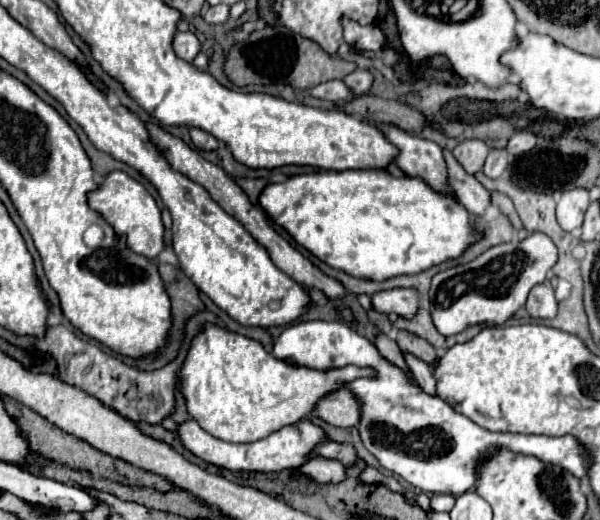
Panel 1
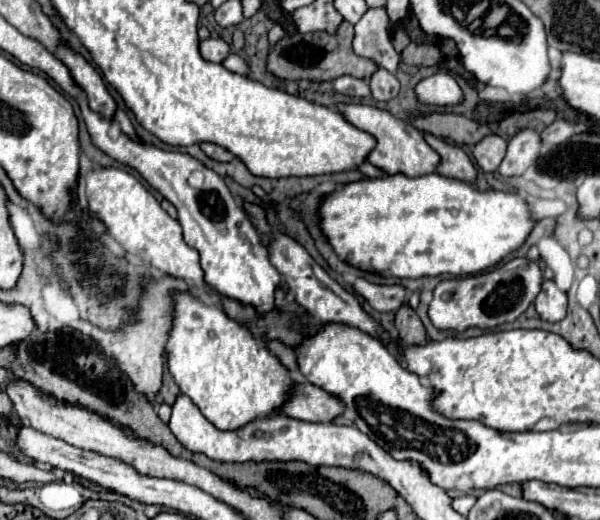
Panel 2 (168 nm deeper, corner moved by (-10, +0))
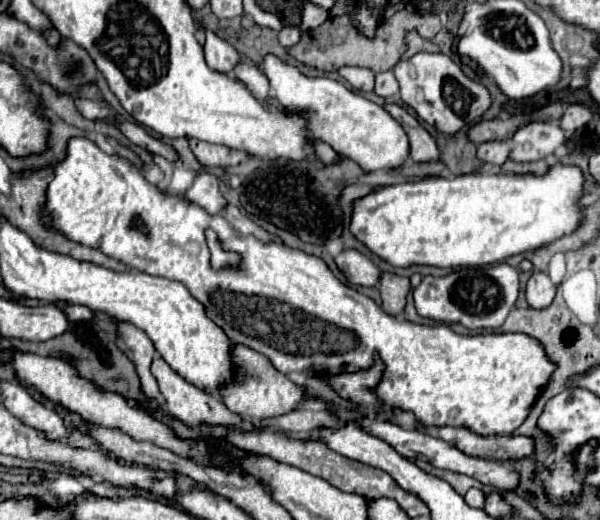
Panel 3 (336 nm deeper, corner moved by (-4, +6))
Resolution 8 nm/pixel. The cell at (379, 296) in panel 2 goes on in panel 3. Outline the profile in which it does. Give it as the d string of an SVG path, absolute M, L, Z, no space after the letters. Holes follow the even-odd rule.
M346 250L336 256L336 266L354 286L376 286L380 282L380 270L358 250Z

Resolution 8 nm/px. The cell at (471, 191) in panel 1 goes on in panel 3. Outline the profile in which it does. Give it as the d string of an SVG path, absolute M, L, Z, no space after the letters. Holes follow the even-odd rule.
M386 104L384 106L406 130L410 138L410 158L414 162L436 162L440 160L440 148L436 144L436 138L414 118L408 110L396 104Z

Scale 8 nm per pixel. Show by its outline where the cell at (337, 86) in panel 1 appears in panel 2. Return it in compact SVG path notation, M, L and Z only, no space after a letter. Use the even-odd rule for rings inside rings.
M340 76L334 80L334 88L346 96L358 96L358 98L364 98L364 96L370 96L370 86L366 80L360 80L360 78L354 78L354 76Z

